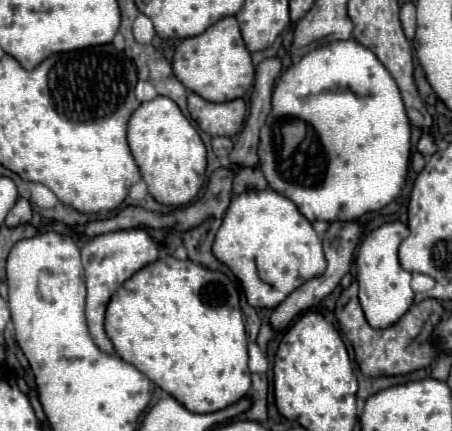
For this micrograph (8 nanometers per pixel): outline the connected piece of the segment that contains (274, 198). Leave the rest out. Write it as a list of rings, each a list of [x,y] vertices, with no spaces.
[[[273,189],[237,195],[215,235],[213,255],[241,281],[247,303],[257,309],[275,309],[301,283],[325,271],[321,239],[295,203]]]

